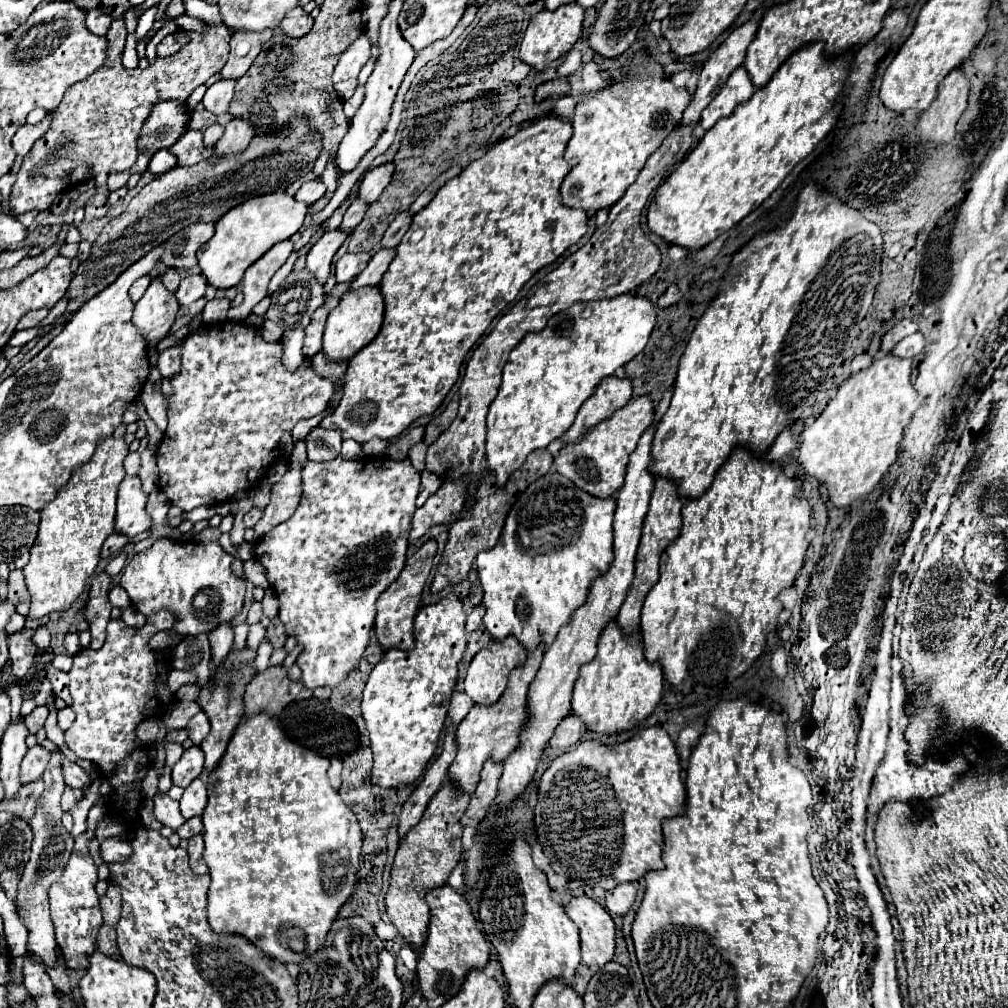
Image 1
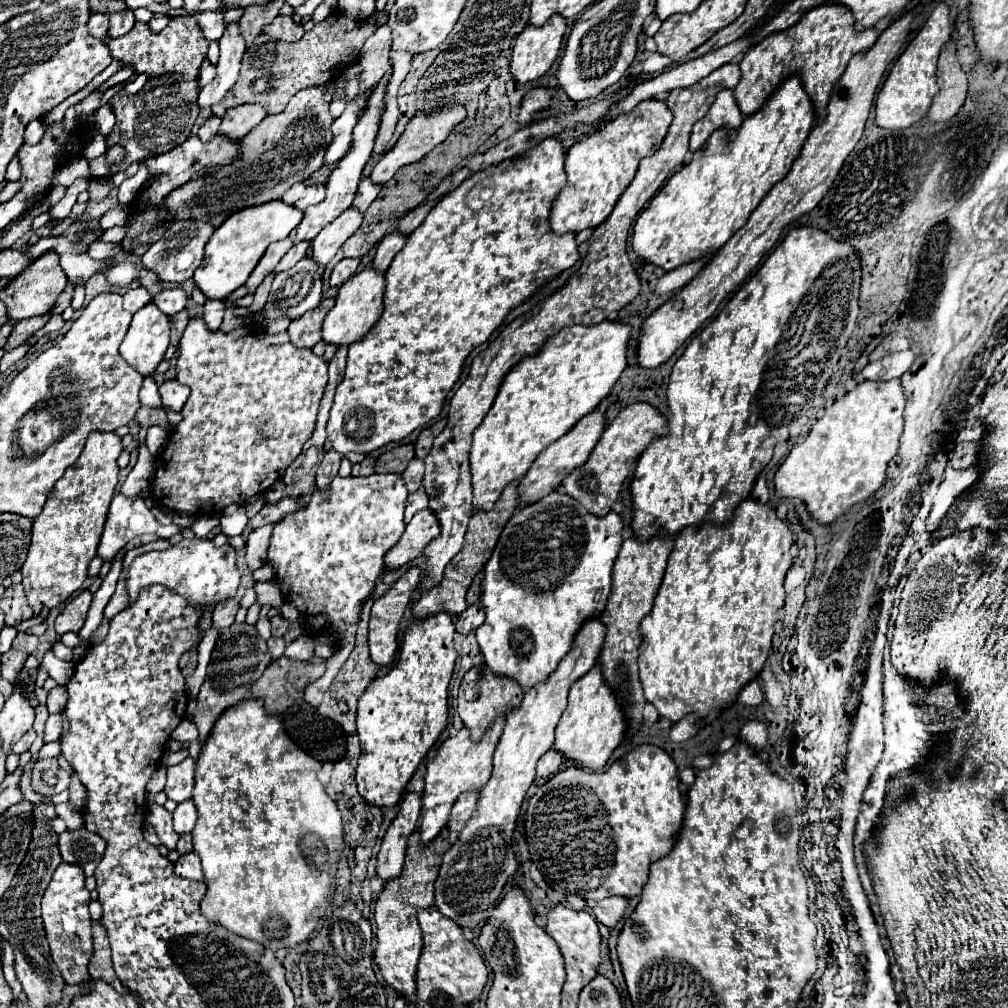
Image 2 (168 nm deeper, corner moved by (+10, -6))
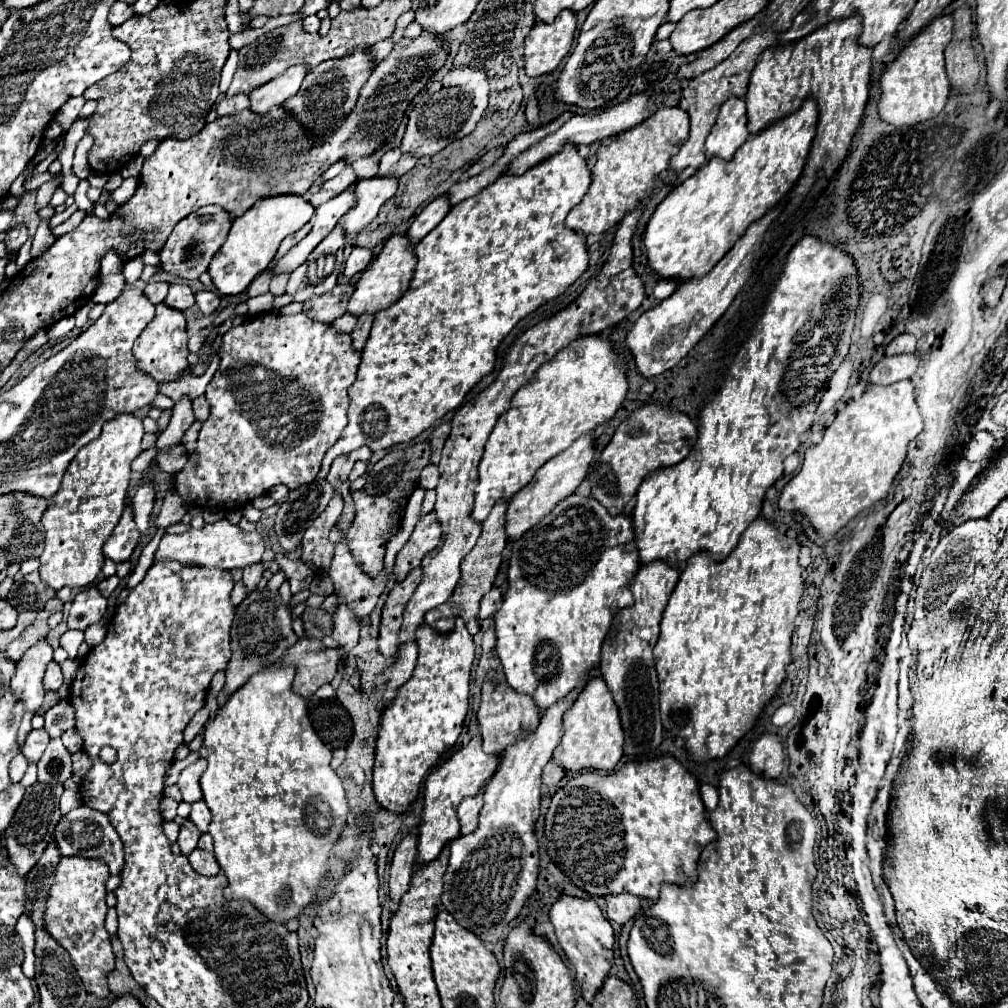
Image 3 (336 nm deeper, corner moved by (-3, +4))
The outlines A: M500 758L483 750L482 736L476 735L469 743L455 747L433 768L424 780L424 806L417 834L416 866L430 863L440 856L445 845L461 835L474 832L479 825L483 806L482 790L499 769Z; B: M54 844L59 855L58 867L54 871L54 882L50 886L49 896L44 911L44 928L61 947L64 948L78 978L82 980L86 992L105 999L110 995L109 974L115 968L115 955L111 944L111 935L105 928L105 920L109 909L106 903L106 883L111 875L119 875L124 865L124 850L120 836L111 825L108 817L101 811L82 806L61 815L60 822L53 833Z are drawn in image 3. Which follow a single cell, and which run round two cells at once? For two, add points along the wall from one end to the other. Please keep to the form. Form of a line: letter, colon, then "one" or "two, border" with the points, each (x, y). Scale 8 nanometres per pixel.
A: two, border (481, 793), (478, 792), (467, 796), (457, 807), (456, 816), (461, 834)
B: two, border (61, 856), (76, 855), (100, 859), (108, 867), (108, 871), (111, 874)

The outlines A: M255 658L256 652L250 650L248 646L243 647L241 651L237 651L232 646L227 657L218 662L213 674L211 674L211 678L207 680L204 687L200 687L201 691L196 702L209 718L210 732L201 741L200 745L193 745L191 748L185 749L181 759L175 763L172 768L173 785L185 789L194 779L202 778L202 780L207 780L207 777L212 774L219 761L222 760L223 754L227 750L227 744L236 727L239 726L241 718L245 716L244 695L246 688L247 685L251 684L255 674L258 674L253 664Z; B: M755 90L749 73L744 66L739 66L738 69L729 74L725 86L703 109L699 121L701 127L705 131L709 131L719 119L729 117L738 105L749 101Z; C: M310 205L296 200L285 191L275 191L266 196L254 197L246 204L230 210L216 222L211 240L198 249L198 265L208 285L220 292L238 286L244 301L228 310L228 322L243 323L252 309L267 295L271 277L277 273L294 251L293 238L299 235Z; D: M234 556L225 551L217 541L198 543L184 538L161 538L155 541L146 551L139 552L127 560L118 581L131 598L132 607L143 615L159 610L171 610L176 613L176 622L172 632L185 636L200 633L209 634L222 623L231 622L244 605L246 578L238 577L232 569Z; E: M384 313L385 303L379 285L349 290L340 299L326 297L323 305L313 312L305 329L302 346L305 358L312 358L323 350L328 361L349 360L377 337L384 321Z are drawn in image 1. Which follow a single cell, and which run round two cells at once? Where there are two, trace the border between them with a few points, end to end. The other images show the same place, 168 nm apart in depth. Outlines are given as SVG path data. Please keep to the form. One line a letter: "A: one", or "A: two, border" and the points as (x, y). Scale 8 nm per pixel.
A: two, border (198, 745), (203, 753), (203, 767), (199, 775), (200, 777)
B: one
C: two, border (292, 238), (289, 237), (276, 243), (255, 261), (243, 274), (239, 281), (239, 286)
D: one
E: two, border (340, 299), (326, 317), (322, 335), (322, 349)

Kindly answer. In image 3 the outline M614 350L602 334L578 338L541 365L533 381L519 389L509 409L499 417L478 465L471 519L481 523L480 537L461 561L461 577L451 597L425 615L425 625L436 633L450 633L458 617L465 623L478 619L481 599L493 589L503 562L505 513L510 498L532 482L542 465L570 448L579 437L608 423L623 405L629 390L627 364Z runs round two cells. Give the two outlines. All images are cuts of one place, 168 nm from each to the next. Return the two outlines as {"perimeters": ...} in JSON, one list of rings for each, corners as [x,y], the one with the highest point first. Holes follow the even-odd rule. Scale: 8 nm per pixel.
{"perimeters":[[[[602,334],[588,335],[573,341],[554,359],[538,368],[533,381],[523,385],[512,398],[511,406],[501,415],[488,436],[484,453],[478,465],[478,485],[474,491],[471,519],[476,523],[486,521],[494,505],[509,502],[510,498],[526,488],[538,469],[574,444],[574,441],[608,423],[623,405],[629,390],[626,359],[620,359],[613,345]]],[[[498,502],[494,505],[486,521],[481,524],[481,534],[472,551],[461,561],[461,577],[451,597],[439,607],[432,608],[425,615],[425,625],[429,625],[438,634],[447,634],[455,628],[455,619],[462,617],[466,623],[471,619],[478,619],[480,602],[484,595],[493,589],[498,569],[502,561],[502,551],[507,545],[505,531],[505,513],[508,502]]]]}

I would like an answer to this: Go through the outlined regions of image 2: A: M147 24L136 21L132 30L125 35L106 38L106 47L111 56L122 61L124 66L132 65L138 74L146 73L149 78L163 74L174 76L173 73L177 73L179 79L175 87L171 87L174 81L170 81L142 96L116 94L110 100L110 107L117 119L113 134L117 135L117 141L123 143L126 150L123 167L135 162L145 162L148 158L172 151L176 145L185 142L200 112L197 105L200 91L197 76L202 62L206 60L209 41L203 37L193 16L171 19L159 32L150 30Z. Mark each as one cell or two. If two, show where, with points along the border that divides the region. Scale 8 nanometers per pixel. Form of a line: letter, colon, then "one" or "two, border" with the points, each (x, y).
A: one

